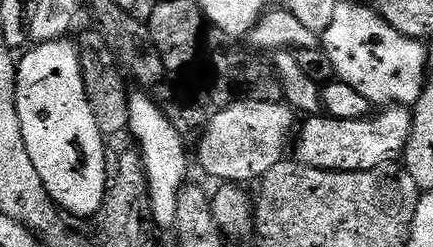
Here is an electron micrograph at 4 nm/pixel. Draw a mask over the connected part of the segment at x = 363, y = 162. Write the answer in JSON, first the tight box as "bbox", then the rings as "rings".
{"bbox":[294,107,412,171],"rings":[[[387,107],[361,119],[337,119],[326,115],[311,115],[303,125],[299,146],[294,156],[302,165],[325,171],[369,171],[402,158],[411,134],[412,110],[407,107]]]}

